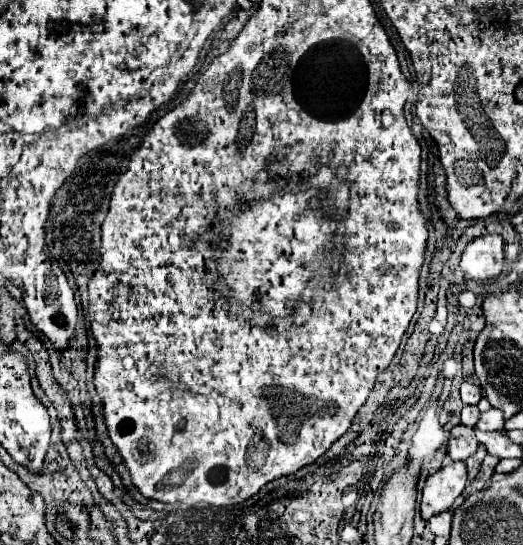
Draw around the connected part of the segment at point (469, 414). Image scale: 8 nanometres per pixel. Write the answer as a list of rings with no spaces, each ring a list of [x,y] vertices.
[[[470,405],[470,407],[464,407],[464,409],[462,409],[462,423],[464,423],[464,425],[474,427],[474,423],[478,421],[478,417],[480,417],[480,411],[478,411],[476,405]]]

